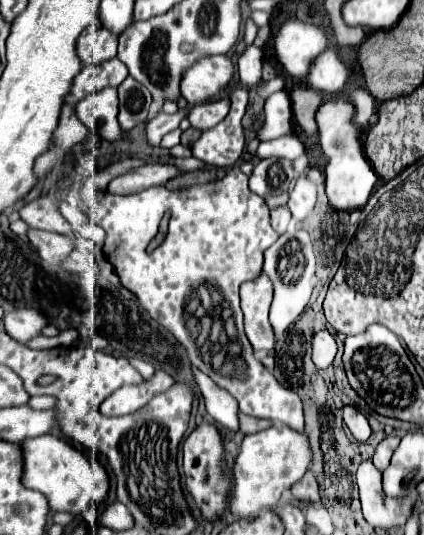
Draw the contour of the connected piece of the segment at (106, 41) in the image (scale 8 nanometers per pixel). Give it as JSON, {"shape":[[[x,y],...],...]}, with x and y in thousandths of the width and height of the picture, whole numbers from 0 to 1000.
{"shape":[[[233,43],[210,47],[182,73],[182,103],[196,121],[264,110],[276,101],[276,73]]]}

